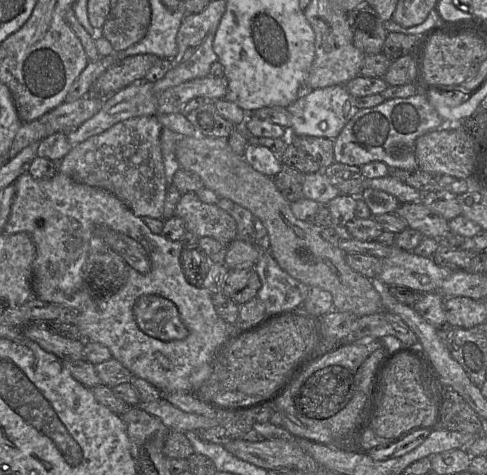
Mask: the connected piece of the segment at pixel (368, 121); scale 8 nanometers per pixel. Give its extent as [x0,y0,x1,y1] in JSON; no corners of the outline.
[334,92,443,170]

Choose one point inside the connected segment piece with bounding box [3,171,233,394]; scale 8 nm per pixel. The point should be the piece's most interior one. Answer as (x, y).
(163, 329)

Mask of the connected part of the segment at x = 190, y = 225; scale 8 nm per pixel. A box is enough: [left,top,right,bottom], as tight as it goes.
[175,192,237,243]

